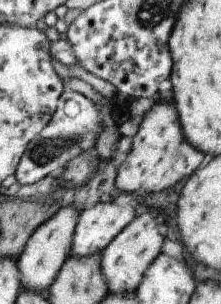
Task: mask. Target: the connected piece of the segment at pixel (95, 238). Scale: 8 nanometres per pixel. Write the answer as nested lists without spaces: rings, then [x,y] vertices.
[[[111,200],[80,211],[68,255],[83,257],[101,253],[111,239],[135,217],[135,204],[116,205]]]

